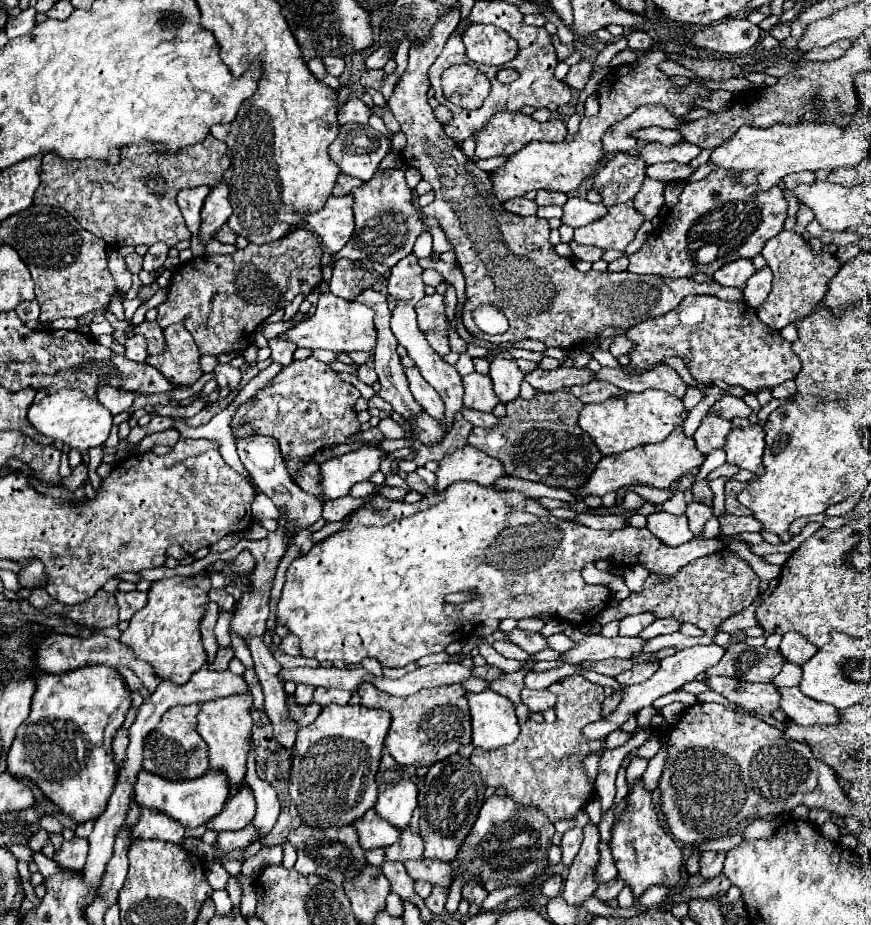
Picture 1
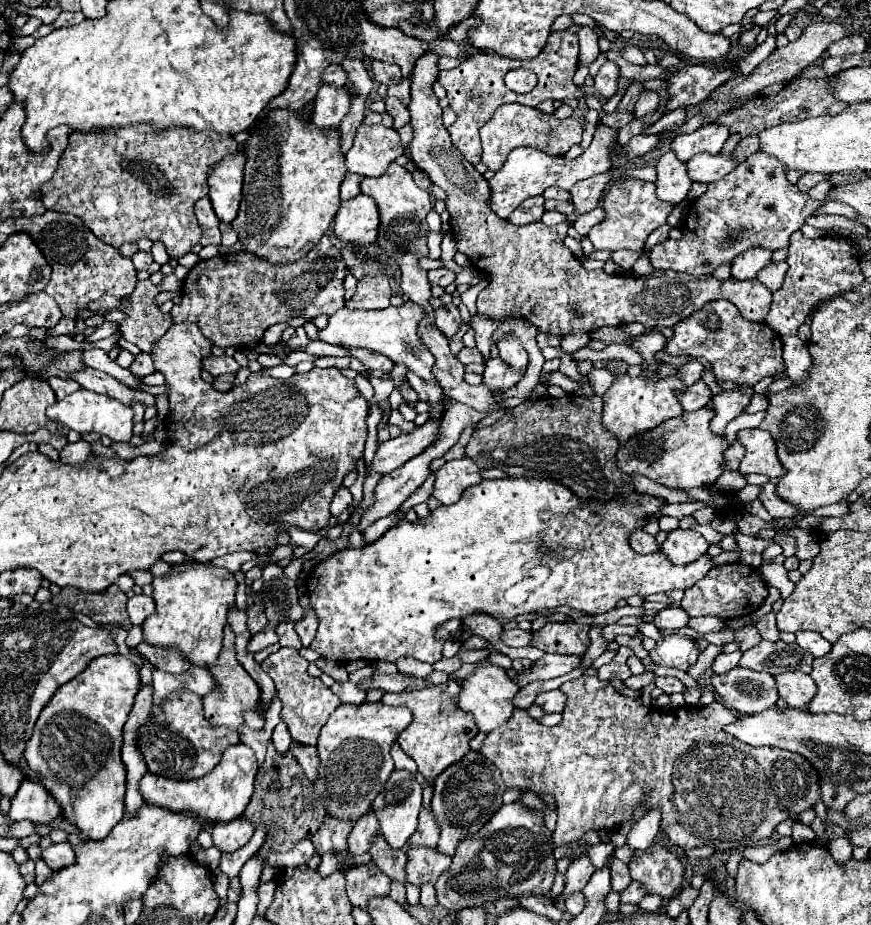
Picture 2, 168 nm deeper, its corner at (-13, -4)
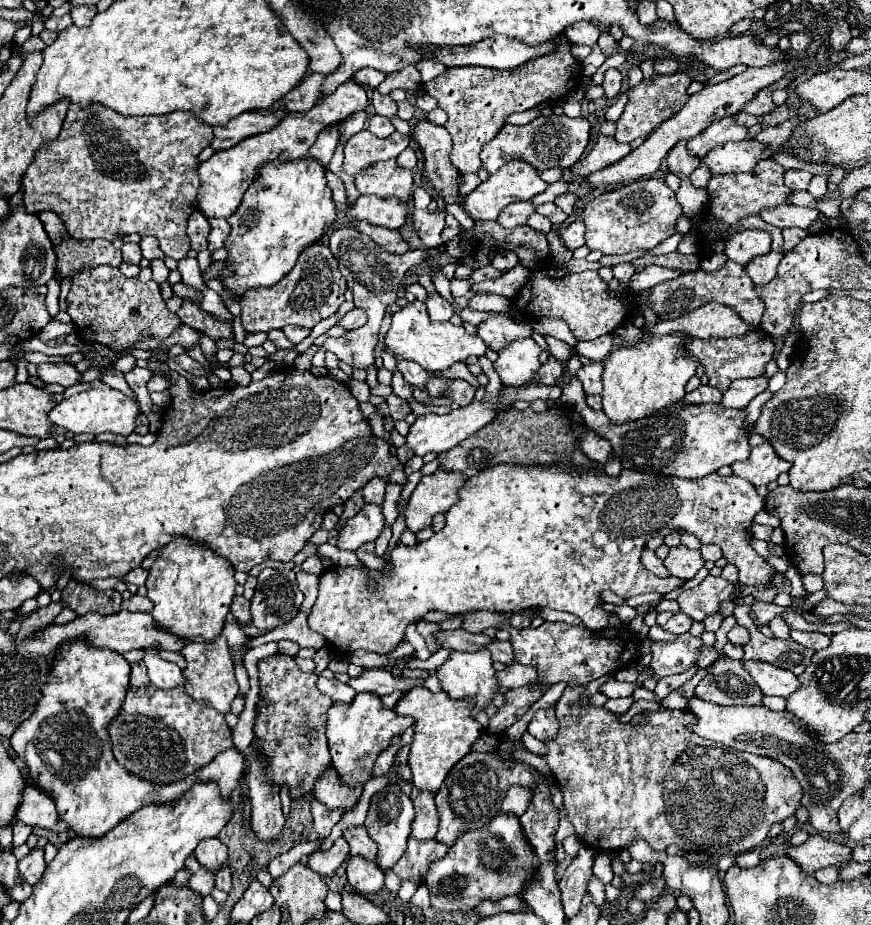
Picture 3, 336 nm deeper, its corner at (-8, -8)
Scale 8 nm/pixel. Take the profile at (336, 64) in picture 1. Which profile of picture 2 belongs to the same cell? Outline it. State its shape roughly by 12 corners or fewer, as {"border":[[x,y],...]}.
{"border":[[329,65],[323,83],[347,85],[343,67]]}

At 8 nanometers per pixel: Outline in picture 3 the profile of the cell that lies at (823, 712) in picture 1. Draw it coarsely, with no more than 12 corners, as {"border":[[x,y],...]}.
{"border":[[742,663],[764,695],[788,697],[800,687],[792,671]]}

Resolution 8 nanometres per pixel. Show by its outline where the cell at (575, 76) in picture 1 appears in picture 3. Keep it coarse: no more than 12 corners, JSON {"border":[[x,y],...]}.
{"border":[[608,69],[602,87],[608,99],[618,97],[622,73],[618,69]]}

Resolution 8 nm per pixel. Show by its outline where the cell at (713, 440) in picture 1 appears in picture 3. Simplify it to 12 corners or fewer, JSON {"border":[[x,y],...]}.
{"border":[[766,373],[736,379],[724,393],[722,405],[744,409],[766,391]]}

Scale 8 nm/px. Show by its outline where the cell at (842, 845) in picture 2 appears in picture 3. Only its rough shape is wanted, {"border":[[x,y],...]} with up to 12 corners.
{"border":[[824,867],[816,871],[820,883],[836,883],[838,869]]}

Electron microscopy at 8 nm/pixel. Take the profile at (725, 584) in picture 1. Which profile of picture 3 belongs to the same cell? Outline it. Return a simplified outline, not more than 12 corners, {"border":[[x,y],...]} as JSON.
{"border":[[708,575],[684,589],[676,601],[682,613],[704,621],[732,599],[730,581]]}

